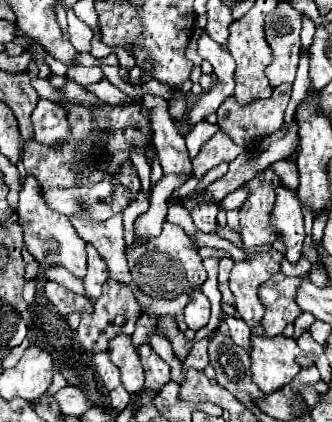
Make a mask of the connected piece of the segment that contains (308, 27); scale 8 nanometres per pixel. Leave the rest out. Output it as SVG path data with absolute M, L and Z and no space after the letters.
M302 16L302 31L301 31L301 50L305 50L309 53L309 48L313 42L315 34L315 23L307 16Z

